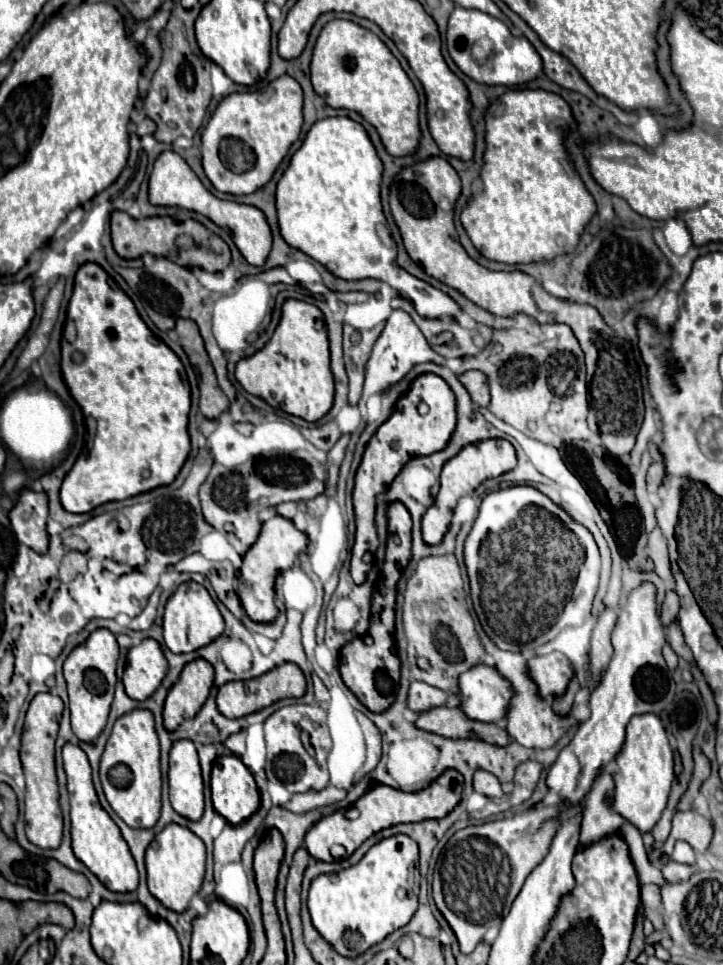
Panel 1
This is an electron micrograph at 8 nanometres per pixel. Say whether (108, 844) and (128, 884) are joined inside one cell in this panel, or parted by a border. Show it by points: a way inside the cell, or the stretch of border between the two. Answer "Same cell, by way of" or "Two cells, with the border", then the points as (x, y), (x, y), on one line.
Same cell, by way of (114, 862)

